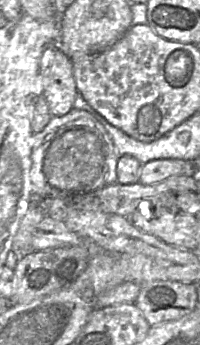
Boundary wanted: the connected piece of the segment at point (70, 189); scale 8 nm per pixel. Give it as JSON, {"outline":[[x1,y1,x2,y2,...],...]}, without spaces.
{"outline":[[72,108,63,116,52,116,45,128,32,136,32,166,30,172,23,170,22,200,30,200,31,194,66,198,114,184,119,157,104,126,90,113]]}

